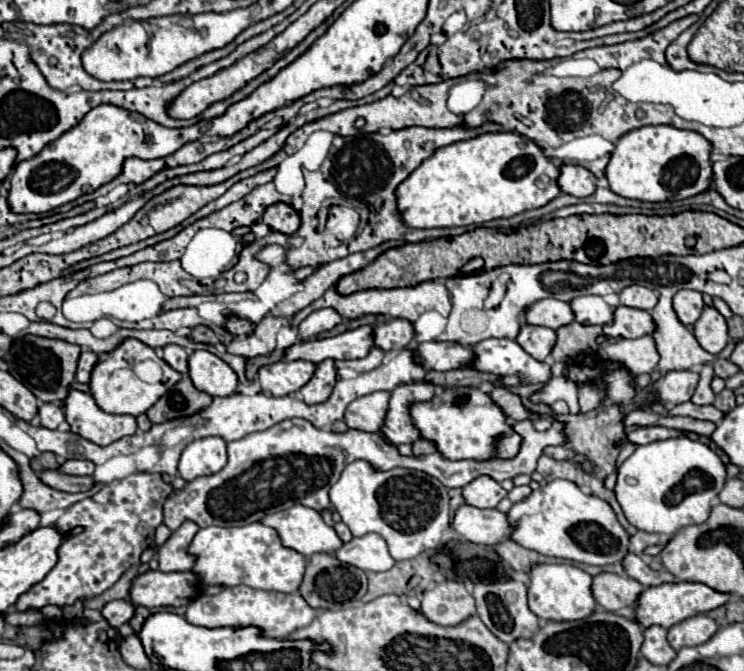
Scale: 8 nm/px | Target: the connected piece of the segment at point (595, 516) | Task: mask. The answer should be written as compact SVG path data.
M552 480L544 488L534 490L524 502L512 506L508 520L516 526L512 532L514 542L546 556L606 566L622 562L630 552L630 534L616 520L612 506L598 496L584 494L570 480Z

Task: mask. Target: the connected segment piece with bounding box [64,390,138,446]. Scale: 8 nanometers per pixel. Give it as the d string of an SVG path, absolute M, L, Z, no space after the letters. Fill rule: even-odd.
M72 390L72 394L66 398L64 412L72 432L98 446L108 446L138 432L134 416L108 414L94 402L92 394L80 390Z

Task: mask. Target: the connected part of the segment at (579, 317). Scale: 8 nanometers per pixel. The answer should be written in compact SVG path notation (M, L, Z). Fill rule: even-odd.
M584 296L570 302L576 322L582 326L604 326L614 324L614 310L616 306L604 302L600 296Z

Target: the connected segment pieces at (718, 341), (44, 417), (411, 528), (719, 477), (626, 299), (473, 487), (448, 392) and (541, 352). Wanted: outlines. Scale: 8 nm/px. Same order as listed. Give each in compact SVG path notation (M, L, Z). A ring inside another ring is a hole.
M704 308L704 314L694 324L694 336L698 344L710 354L718 354L728 344L728 326L726 320L718 314L716 308Z
M42 404L38 416L42 420L42 426L48 430L56 430L64 422L64 412L56 404Z
M352 462L344 468L340 480L330 488L330 500L342 522L350 528L354 536L366 536L370 532L380 534L388 542L388 550L394 560L410 560L424 550L436 550L442 544L444 532L450 528L450 496L448 490L432 476L420 474L418 470L392 468L388 472L376 472L368 462Z
M670 438L638 446L620 466L614 492L630 524L644 532L672 536L680 528L708 518L724 482L726 468L708 444L690 438Z
M628 286L620 292L620 304L628 308L638 308L638 310L652 310L658 302L658 296L644 288L644 286Z
M476 478L476 482L464 486L462 496L464 502L474 508L496 508L508 492L498 482L492 482L492 478Z
M442 386L428 402L414 402L410 406L410 418L422 438L436 444L442 458L458 460L510 460L520 452L522 436L514 430L508 416L492 400L488 392L474 386Z
M522 326L516 342L530 354L534 356L536 360L544 362L554 346L556 346L556 332L554 330L548 330L544 326Z

